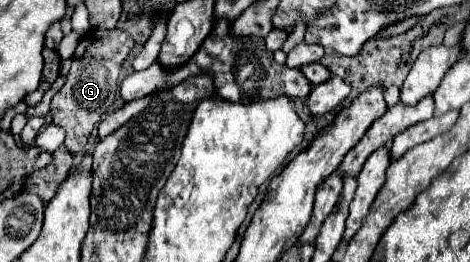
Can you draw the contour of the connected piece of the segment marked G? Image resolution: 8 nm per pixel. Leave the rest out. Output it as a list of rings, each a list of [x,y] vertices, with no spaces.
[[[90,30],[72,56],[72,68],[64,86],[52,98],[52,120],[66,130],[66,148],[70,154],[84,150],[96,122],[114,104],[118,92],[120,66],[134,48],[134,40],[122,30]]]

